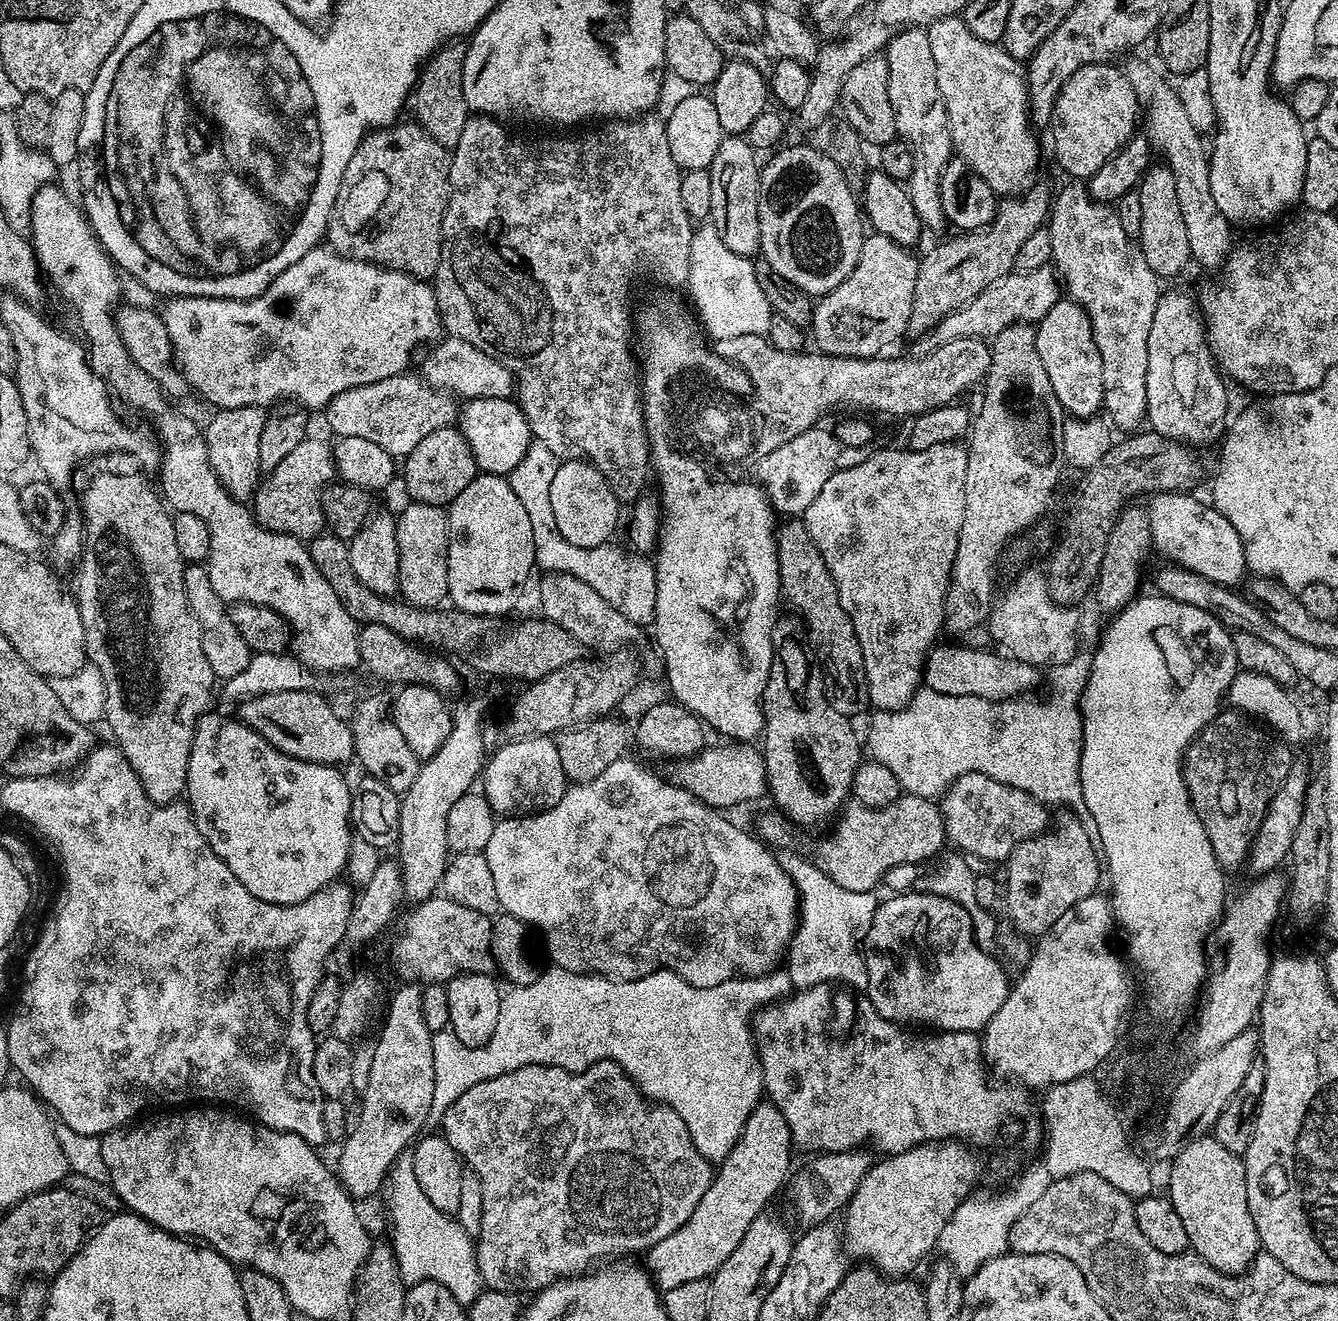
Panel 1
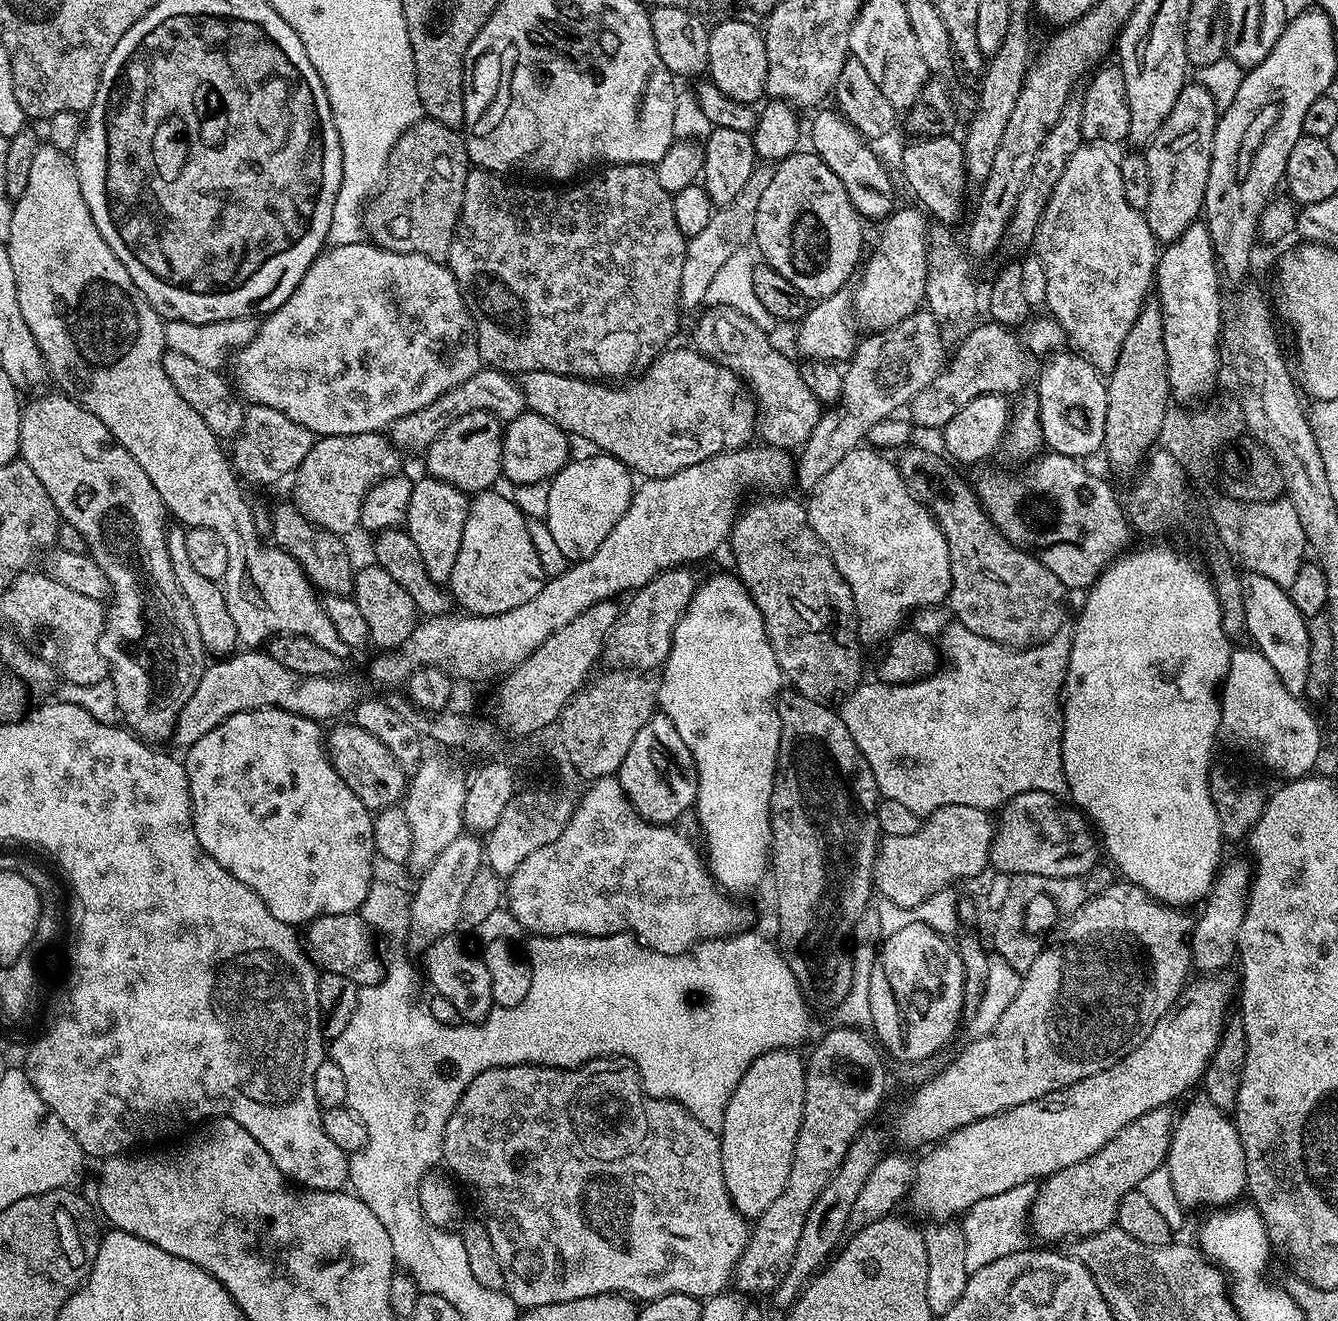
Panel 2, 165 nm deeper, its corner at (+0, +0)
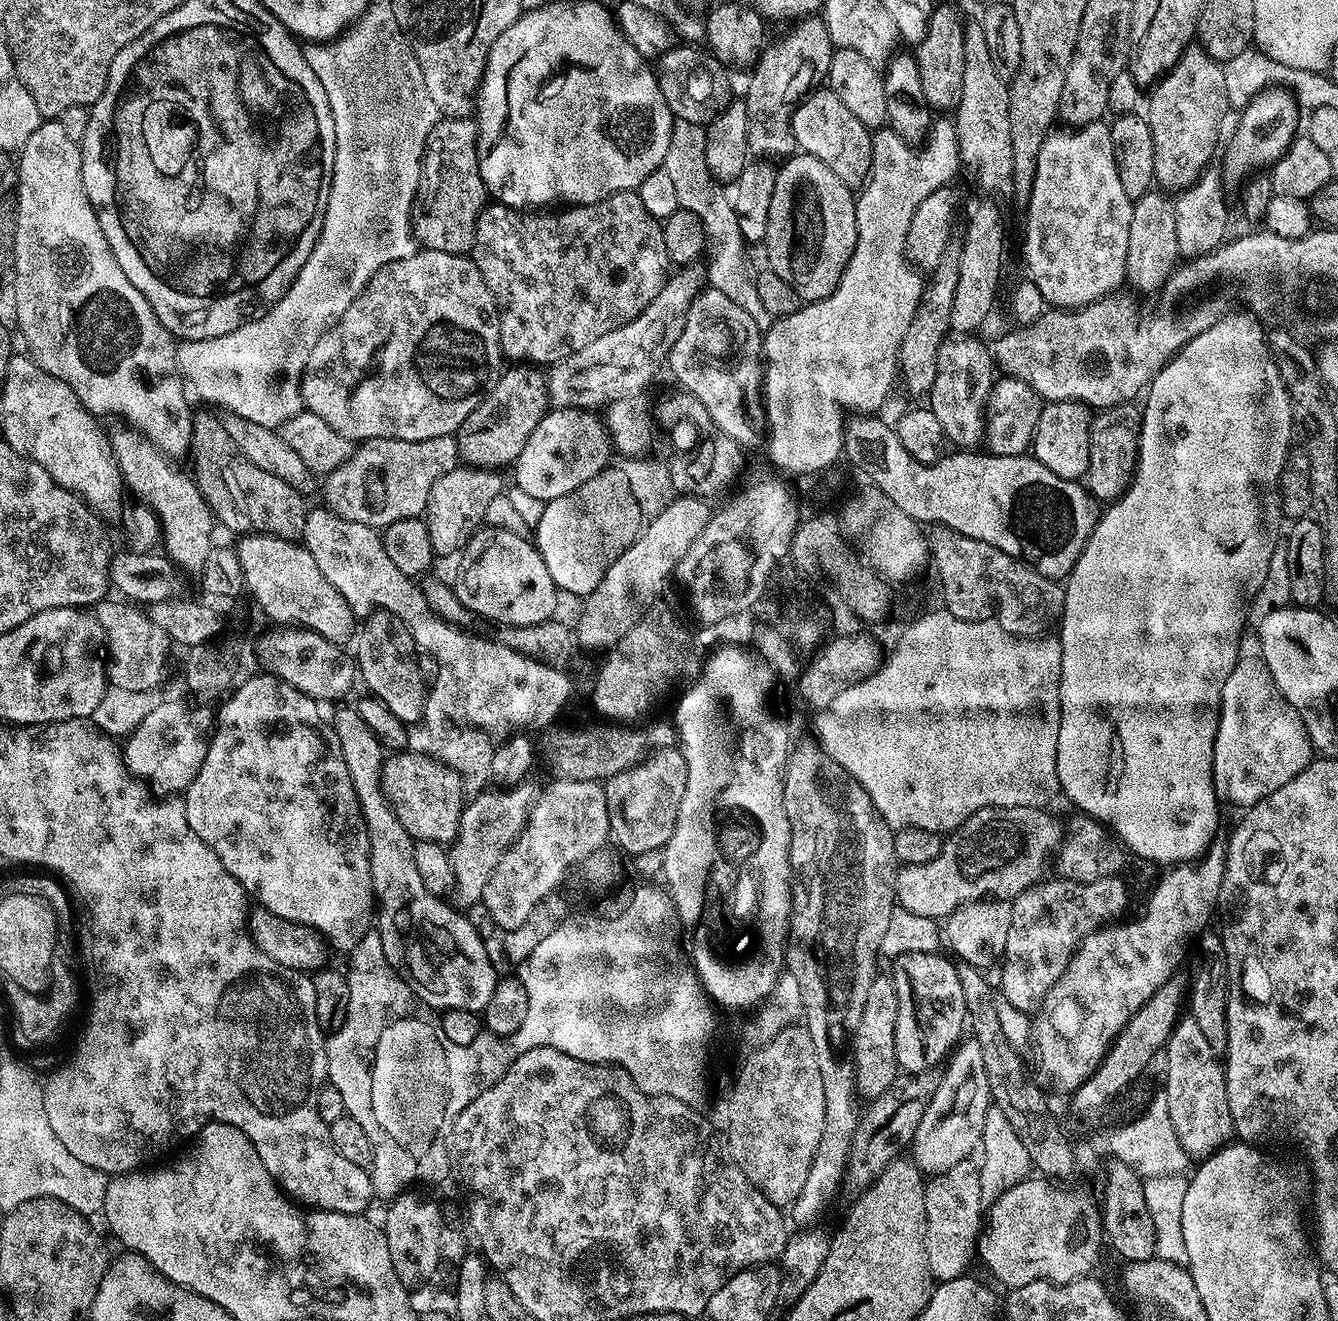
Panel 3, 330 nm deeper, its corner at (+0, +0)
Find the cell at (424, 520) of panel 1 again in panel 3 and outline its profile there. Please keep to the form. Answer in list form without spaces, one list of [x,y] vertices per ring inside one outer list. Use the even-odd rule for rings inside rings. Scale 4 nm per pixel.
[[[457,466],[434,482],[422,519],[428,528],[430,546],[437,557],[448,556],[451,552],[459,553],[468,545],[468,539],[485,523],[484,515],[491,500],[505,491],[506,483],[500,476],[499,471],[491,468]]]

